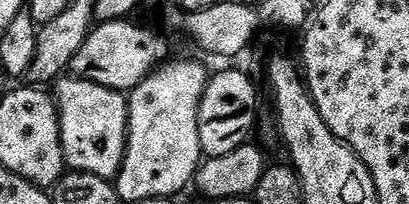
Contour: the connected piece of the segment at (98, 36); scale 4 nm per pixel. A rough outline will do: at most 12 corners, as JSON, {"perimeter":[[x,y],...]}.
{"perimeter":[[133,19],[91,28],[72,76],[132,91],[170,56]]}

